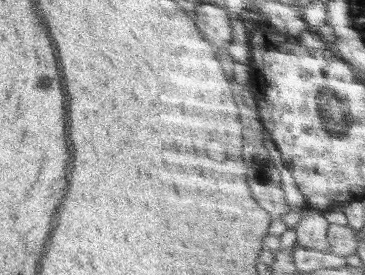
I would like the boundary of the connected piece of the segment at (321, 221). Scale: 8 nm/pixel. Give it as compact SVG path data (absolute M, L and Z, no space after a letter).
M311 207L297 227L299 245L324 252L332 251L329 240L331 224L331 221L325 216L325 211Z

